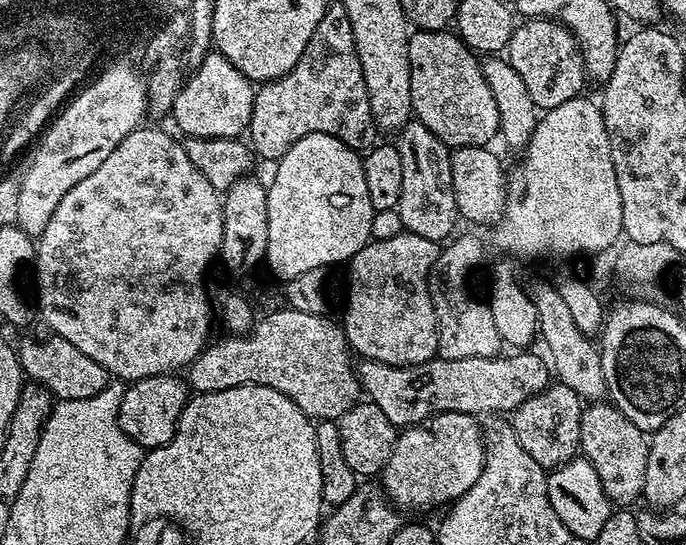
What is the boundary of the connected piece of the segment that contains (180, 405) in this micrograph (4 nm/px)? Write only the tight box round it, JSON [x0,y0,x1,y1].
[116,374,190,449]

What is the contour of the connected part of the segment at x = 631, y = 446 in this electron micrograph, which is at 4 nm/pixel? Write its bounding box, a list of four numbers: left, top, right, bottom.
[580,402,649,506]

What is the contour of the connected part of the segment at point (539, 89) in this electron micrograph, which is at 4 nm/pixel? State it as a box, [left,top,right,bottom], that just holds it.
[506,18,585,110]

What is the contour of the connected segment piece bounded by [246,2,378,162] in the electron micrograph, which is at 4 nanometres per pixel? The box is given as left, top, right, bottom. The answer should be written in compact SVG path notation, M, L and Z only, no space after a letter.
M342 2L329 3L322 22L318 22L296 65L285 76L261 83L252 97L252 113L246 136L253 153L259 159L261 156L264 160L272 160L271 162L279 161L290 150L290 146L294 146L294 142L314 134L333 136L348 148L357 150L367 150L378 140L378 129L376 121L372 119L370 98L366 94L366 82L362 78L354 34L350 30L350 14L346 14L346 6Z

